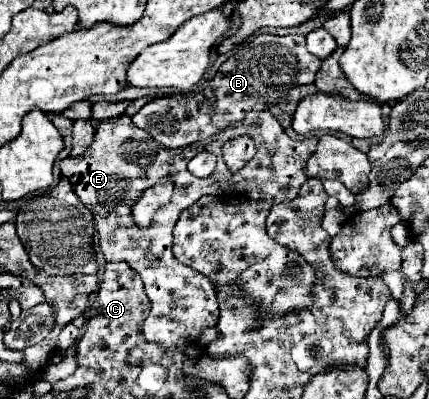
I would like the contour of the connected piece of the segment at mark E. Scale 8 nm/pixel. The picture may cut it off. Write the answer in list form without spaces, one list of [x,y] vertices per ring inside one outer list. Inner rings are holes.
[[[121,115],[97,125],[93,145],[89,145],[81,157],[65,157],[59,163],[61,173],[71,181],[75,195],[93,213],[99,247],[105,261],[125,261],[141,275],[145,291],[151,299],[151,313],[143,323],[143,337],[163,349],[191,343],[181,339],[197,339],[203,327],[217,325],[219,319],[217,293],[211,281],[189,265],[183,265],[173,255],[173,225],[185,207],[193,205],[201,195],[211,195],[207,189],[209,179],[213,181],[215,175],[219,177],[217,165],[213,175],[207,179],[197,179],[187,171],[187,161],[201,149],[219,155],[223,143],[225,139],[215,139],[207,145],[197,143],[183,149],[165,149],[163,145],[157,145],[149,133],[133,125],[129,115]],[[167,173],[175,177],[173,201],[169,207],[157,211],[153,219],[155,225],[151,229],[139,229],[131,219],[131,205],[145,191],[145,187],[155,185],[157,179]]]

